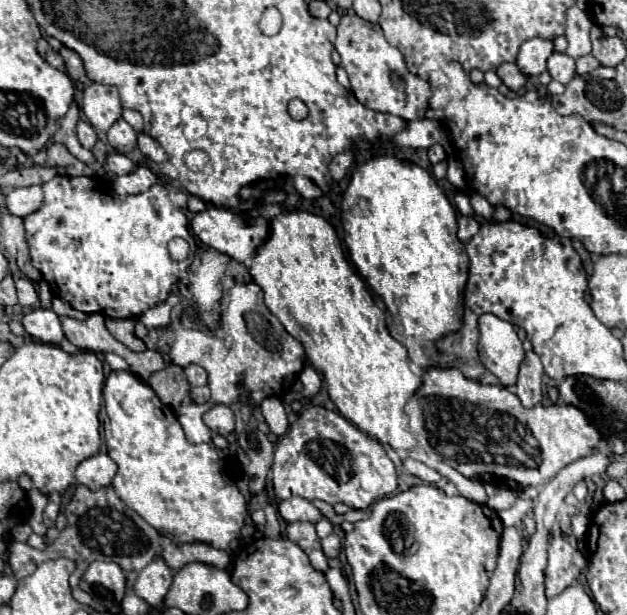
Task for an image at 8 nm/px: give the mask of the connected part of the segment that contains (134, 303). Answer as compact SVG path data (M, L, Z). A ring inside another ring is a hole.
M57 175L53 181L43 185L43 195L45 199L41 209L25 217L25 231L31 249L31 263L41 271L55 297L65 299L73 309L87 315L101 313L111 319L139 317L149 307L163 303L169 297L173 283L181 275L181 263L177 262L189 255L187 241L193 243L193 237L189 233L187 217L171 205L165 187L153 185L145 193L121 197L115 195L113 187L105 179Z

